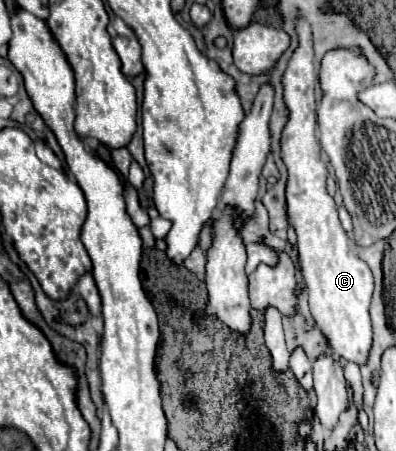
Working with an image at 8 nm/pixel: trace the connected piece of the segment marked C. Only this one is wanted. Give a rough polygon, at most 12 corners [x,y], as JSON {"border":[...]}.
{"border":[[311,30],[285,74],[281,152],[311,316],[367,362],[373,274],[349,250],[315,138]]}

